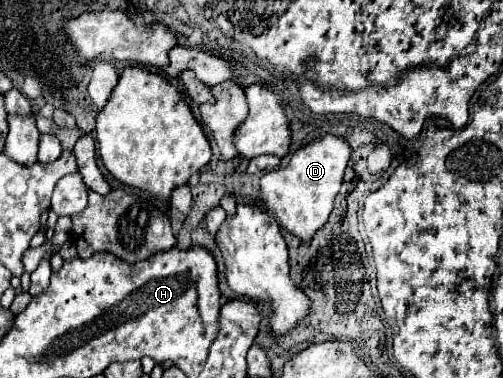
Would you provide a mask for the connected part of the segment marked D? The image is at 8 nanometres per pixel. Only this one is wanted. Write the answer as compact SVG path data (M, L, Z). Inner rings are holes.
M324 135L322 139L298 149L286 169L274 169L260 179L260 201L264 203L268 215L272 215L280 227L294 233L302 241L310 241L312 235L328 221L348 159L350 145L334 135Z

